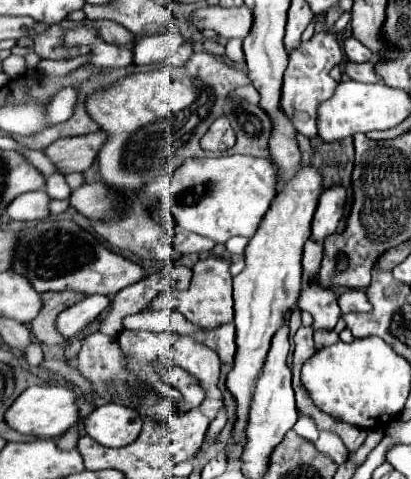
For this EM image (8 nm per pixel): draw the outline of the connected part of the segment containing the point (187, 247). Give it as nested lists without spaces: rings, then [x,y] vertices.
[[[177,233],[175,237],[175,249],[185,255],[185,253],[201,253],[201,251],[211,251],[215,243],[211,239],[199,237],[197,233]]]

